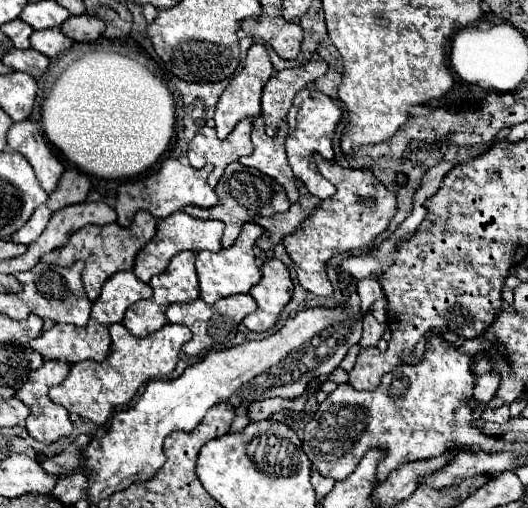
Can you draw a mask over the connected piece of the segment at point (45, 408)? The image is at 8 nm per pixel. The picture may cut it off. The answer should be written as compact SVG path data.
M45 361L37 371L33 371L33 373L29 375L29 381L17 391L17 397L31 409L31 415L27 417L27 431L29 431L29 435L31 435L33 439L45 443L45 445L51 445L51 443L59 441L61 437L71 435L71 431L73 431L73 425L71 425L71 421L69 421L67 409L61 407L61 405L55 405L55 403L49 399L49 395L47 395L53 385L59 385L59 383L67 377L69 369L71 369L71 367L69 367L69 363L65 363L65 361Z

